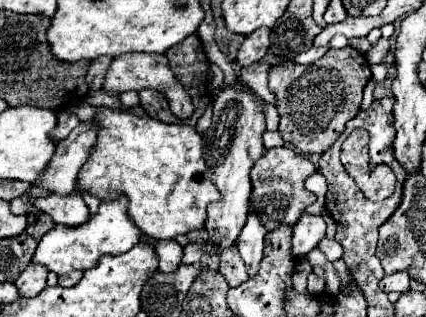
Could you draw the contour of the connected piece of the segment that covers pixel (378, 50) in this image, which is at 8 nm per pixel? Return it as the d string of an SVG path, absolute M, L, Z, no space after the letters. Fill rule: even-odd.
M380 39L380 41L366 53L366 59L368 59L370 65L374 65L374 63L382 63L388 51L390 51L390 41L388 41L388 39Z

